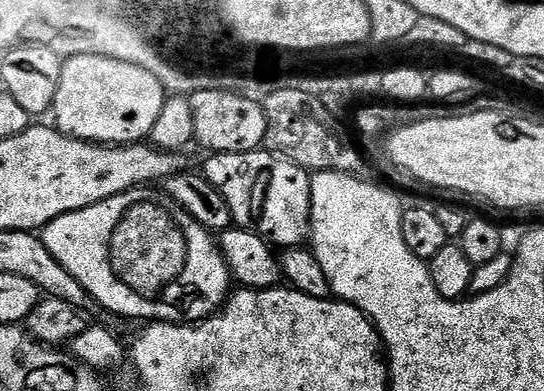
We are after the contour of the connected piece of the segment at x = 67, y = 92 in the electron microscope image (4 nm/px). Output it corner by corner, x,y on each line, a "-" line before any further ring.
75,56
64,59
61,70
61,82
55,95
53,105
54,127
78,140
87,140
90,144
106,144
108,146
122,146
137,144
150,137
157,117
161,115
161,106
165,93
161,82
149,70
141,70
139,66
129,62
117,61
103,56

